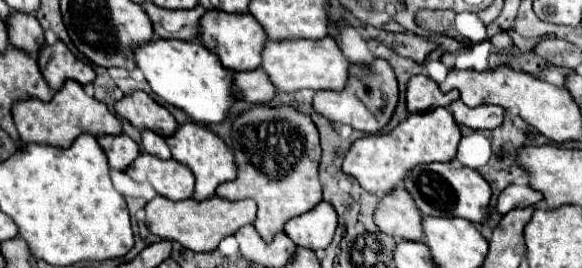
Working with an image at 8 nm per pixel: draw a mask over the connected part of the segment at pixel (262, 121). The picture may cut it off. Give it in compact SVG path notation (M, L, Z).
M257 105L237 115L231 121L231 143L235 149L237 177L221 183L217 195L223 199L253 199L257 201L255 229L263 241L283 231L285 221L313 209L321 199L319 183L319 133L311 117L299 113L291 105Z

